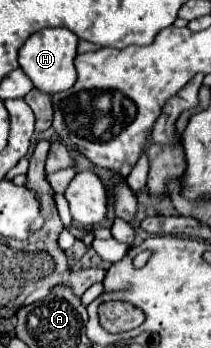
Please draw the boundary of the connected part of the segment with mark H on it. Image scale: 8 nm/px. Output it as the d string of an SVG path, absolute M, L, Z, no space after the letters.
M45 28L41 32L35 32L33 36L27 38L27 42L19 50L19 66L31 78L35 88L39 88L47 94L63 92L63 90L71 88L77 80L75 66L73 66L77 42L79 42L79 38L67 28Z

